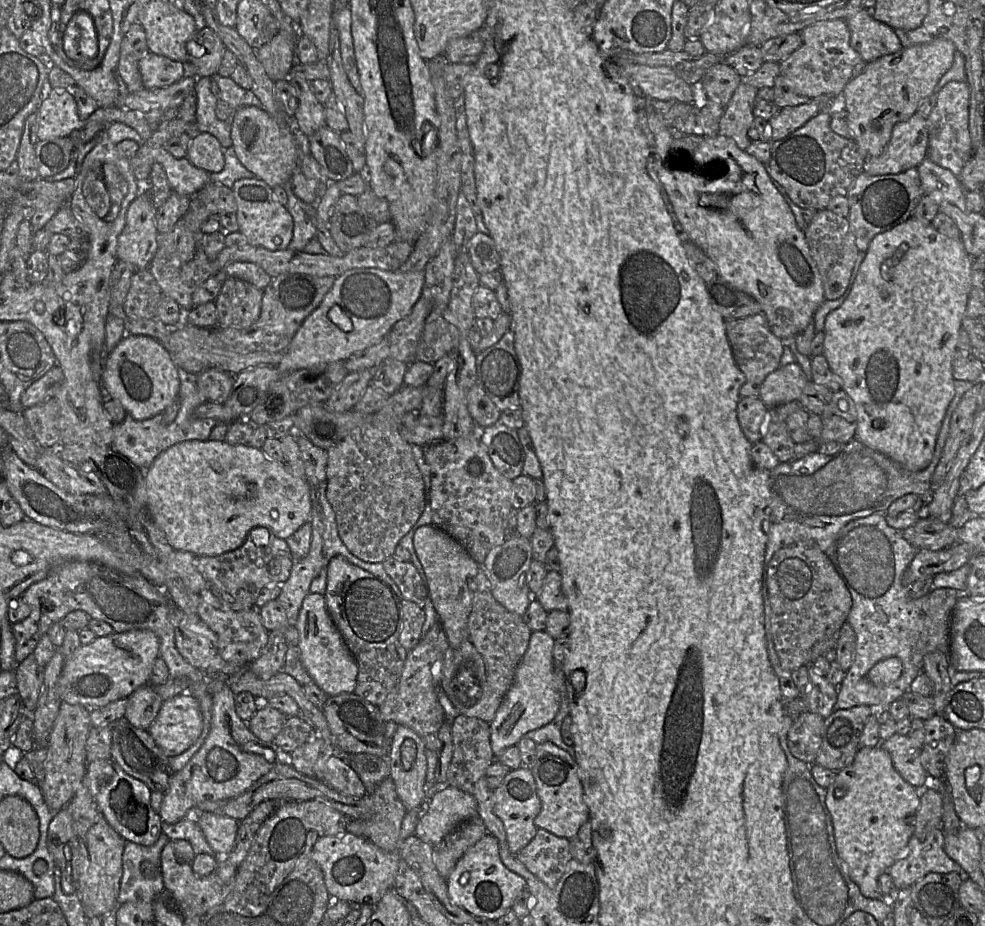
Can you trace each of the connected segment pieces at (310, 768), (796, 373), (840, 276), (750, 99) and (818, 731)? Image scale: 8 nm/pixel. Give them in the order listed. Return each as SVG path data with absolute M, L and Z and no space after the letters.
M316 732L308 741L295 749L290 755L292 766L301 774L315 777L323 767L327 759L336 751L323 740Z
M798 363L780 366L761 385L759 398L769 409L791 401L799 401L808 380Z
M828 209L818 210L811 222L807 223L804 234L809 247L809 253L816 264L822 280L825 300L840 298L847 289L859 252L848 218Z
M741 81L720 119L719 134L733 139L741 150L745 150L752 141L749 130L755 117L753 108L758 90Z
M805 711L794 719L787 743L795 758L808 765L816 764L815 759L822 743L823 724L824 718L810 711Z

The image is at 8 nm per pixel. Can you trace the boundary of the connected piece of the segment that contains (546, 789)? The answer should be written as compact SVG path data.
M551 742L537 744L532 775L541 802L541 811L534 819L535 826L558 837L570 839L575 836L589 819L589 809L583 801L583 787L576 760Z

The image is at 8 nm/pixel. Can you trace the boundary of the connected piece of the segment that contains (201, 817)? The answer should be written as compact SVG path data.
M192 812L188 816L195 818L217 857L224 857L233 850L240 821L212 812Z

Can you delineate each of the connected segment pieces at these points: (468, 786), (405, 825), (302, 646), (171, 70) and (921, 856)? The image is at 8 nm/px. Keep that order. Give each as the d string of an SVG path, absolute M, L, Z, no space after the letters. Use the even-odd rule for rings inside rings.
M457 715L452 722L452 741L453 741L453 755L447 771L447 783L450 786L456 787L470 795L476 801L477 815L482 819L488 831L488 834L493 835L498 844L505 843L506 832L502 821L496 816L493 811L493 791L487 786L485 774L487 768L495 761L495 755L491 749L490 743L490 725L477 718L467 717L464 715Z
M420 807L406 812L401 824L398 847L393 851L382 850L369 839L348 832L319 838L313 846L311 856L323 872L325 886L332 902L342 900L349 903L376 905L381 897L393 888L401 860L399 845L414 835L421 814Z
M310 592L304 598L295 627L299 633L297 647L301 661L312 681L327 696L353 693L358 674L357 663L328 613L324 595Z
M148 51L139 61L139 71L145 89L169 86L185 76L185 64Z
M936 828L923 841L911 836L903 856L888 869L895 891L910 888L930 872L962 873L961 866L944 851L944 835Z

